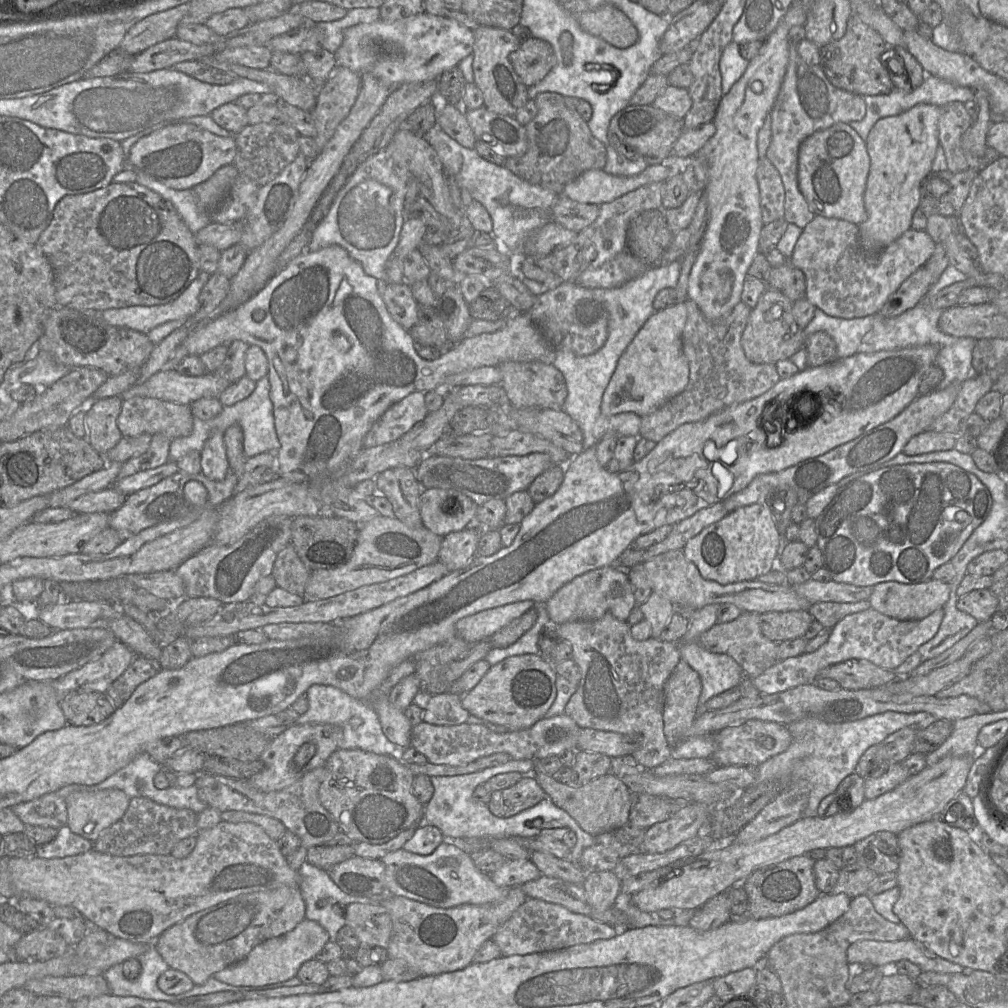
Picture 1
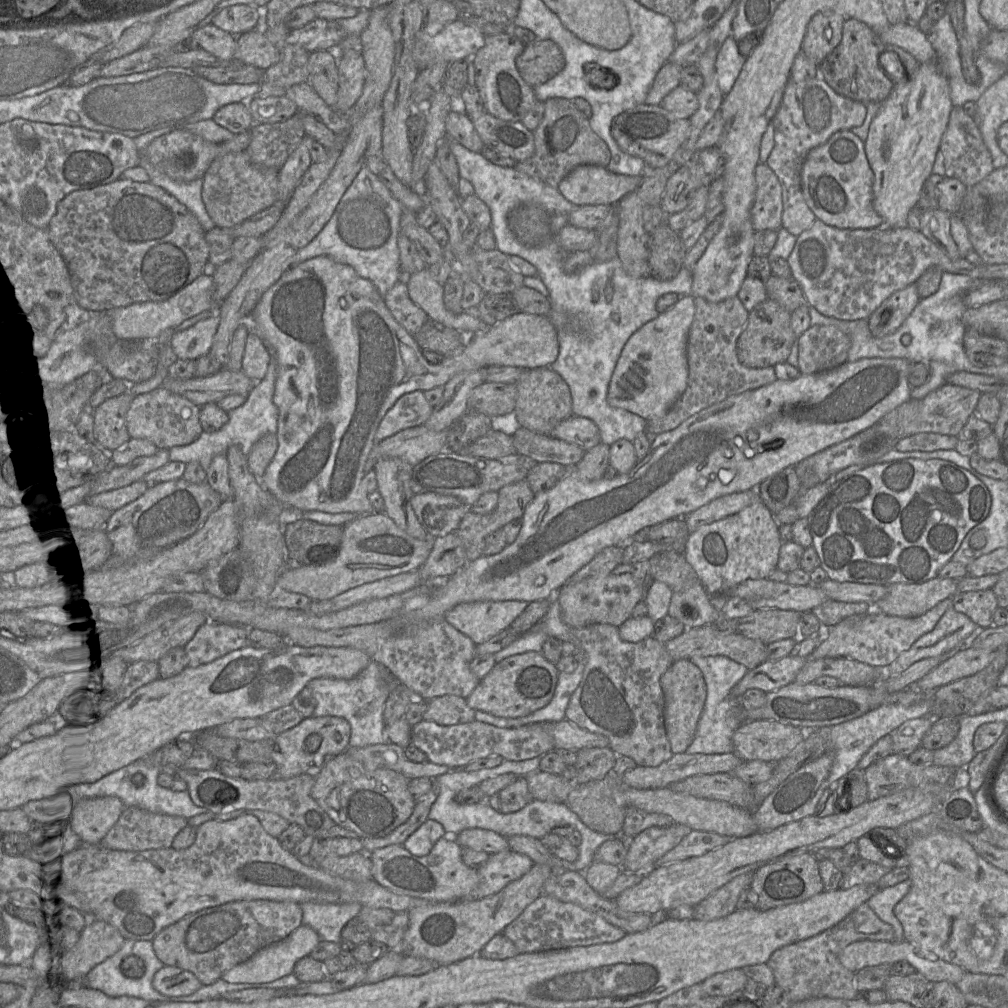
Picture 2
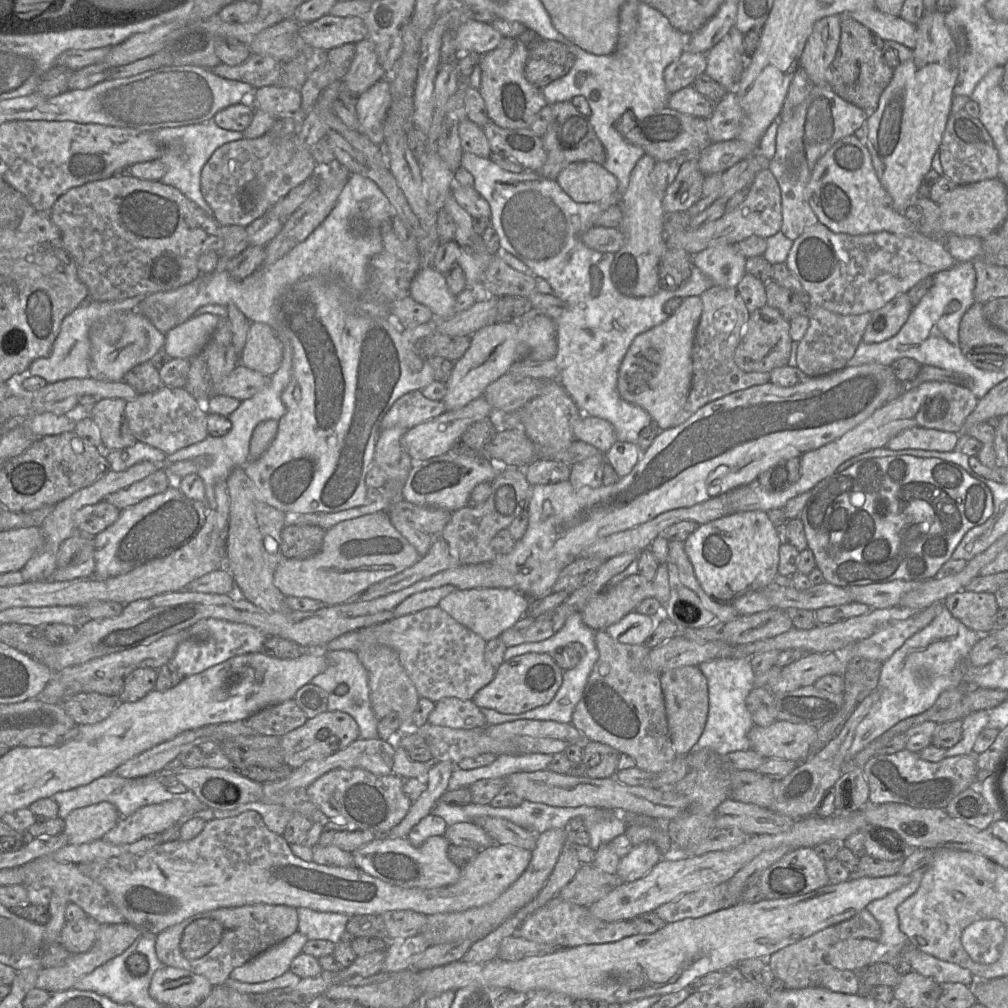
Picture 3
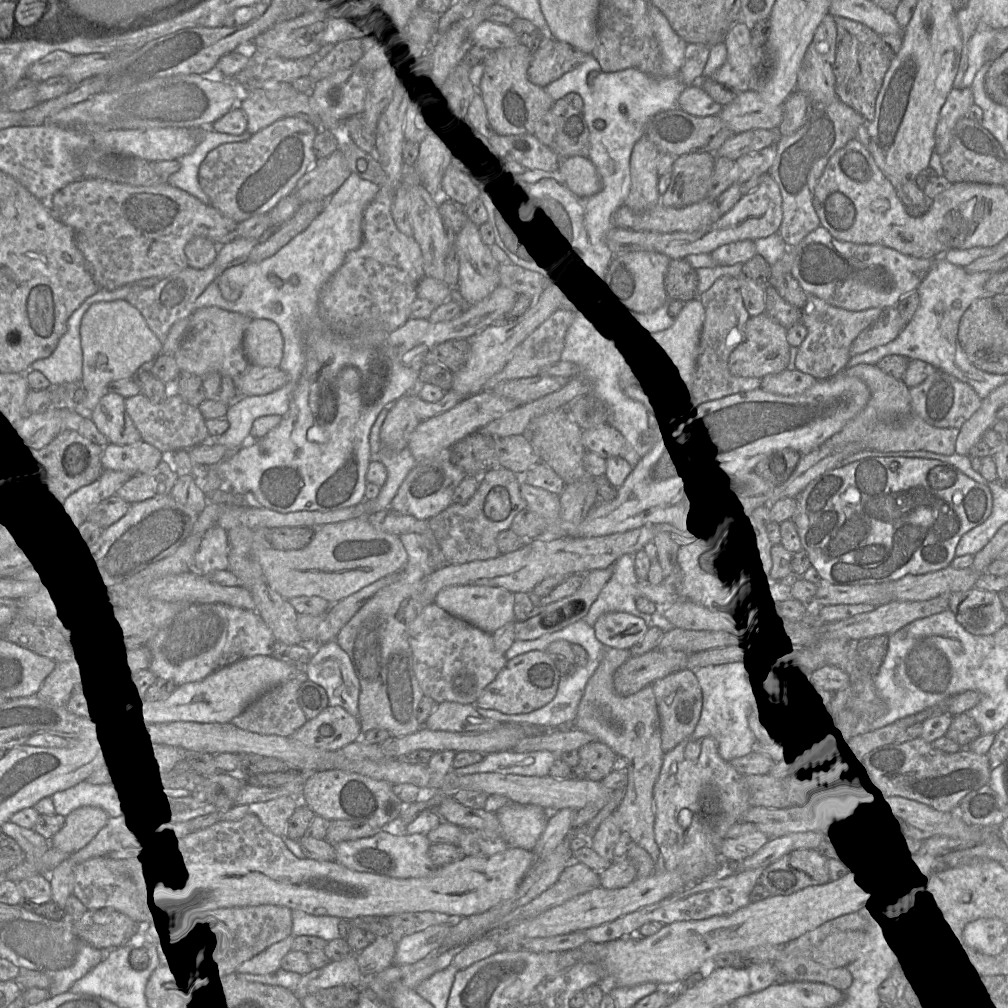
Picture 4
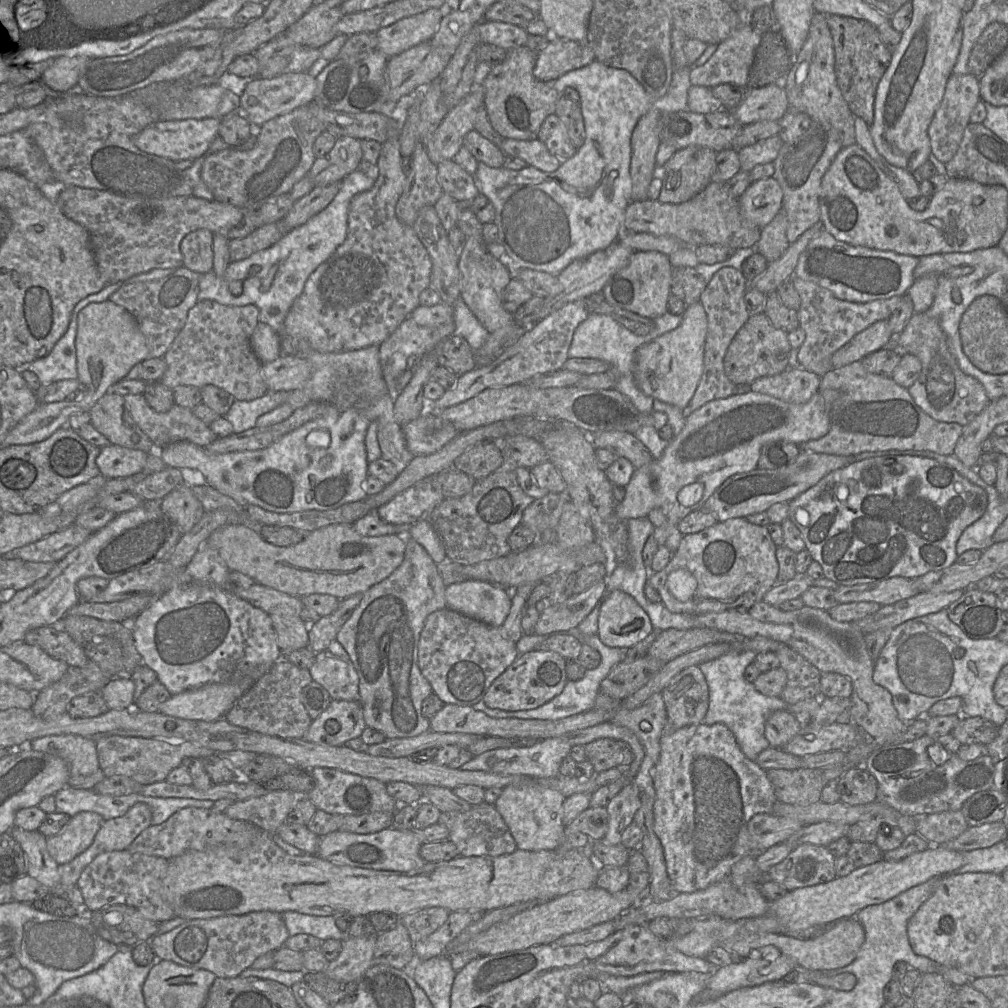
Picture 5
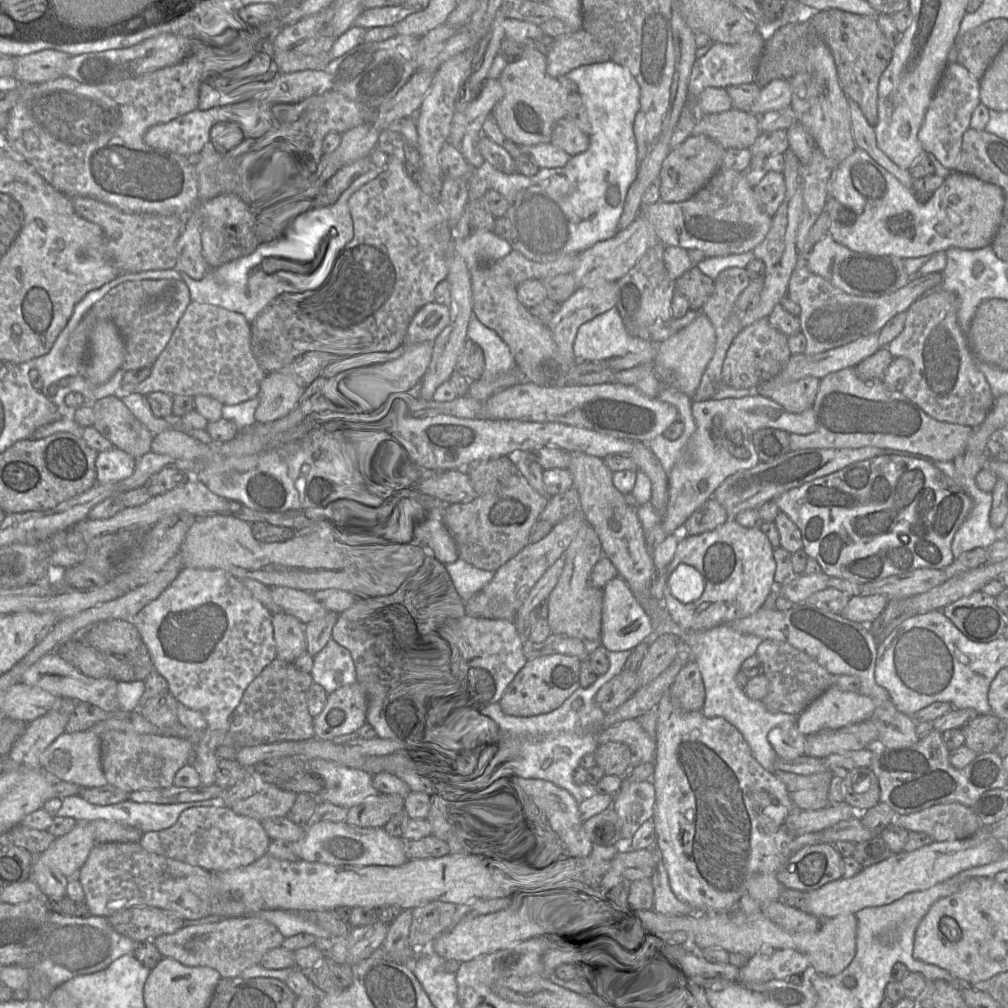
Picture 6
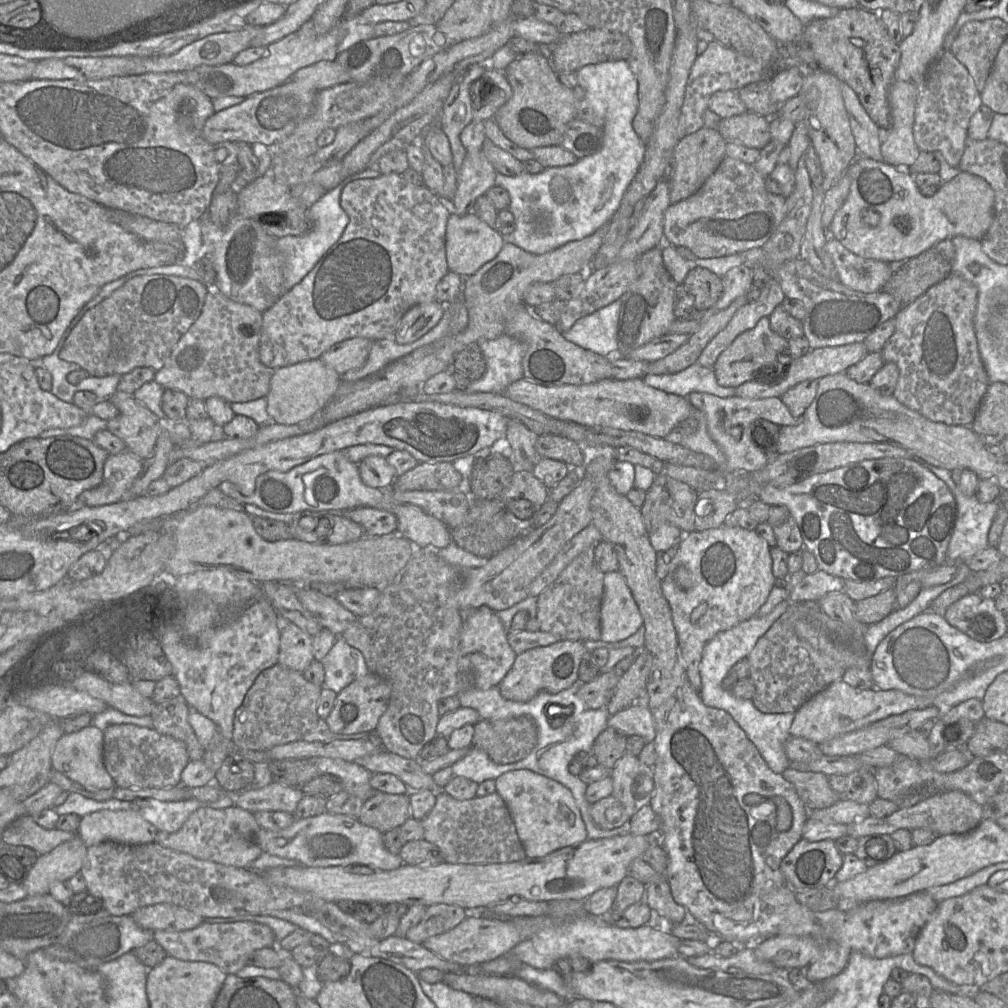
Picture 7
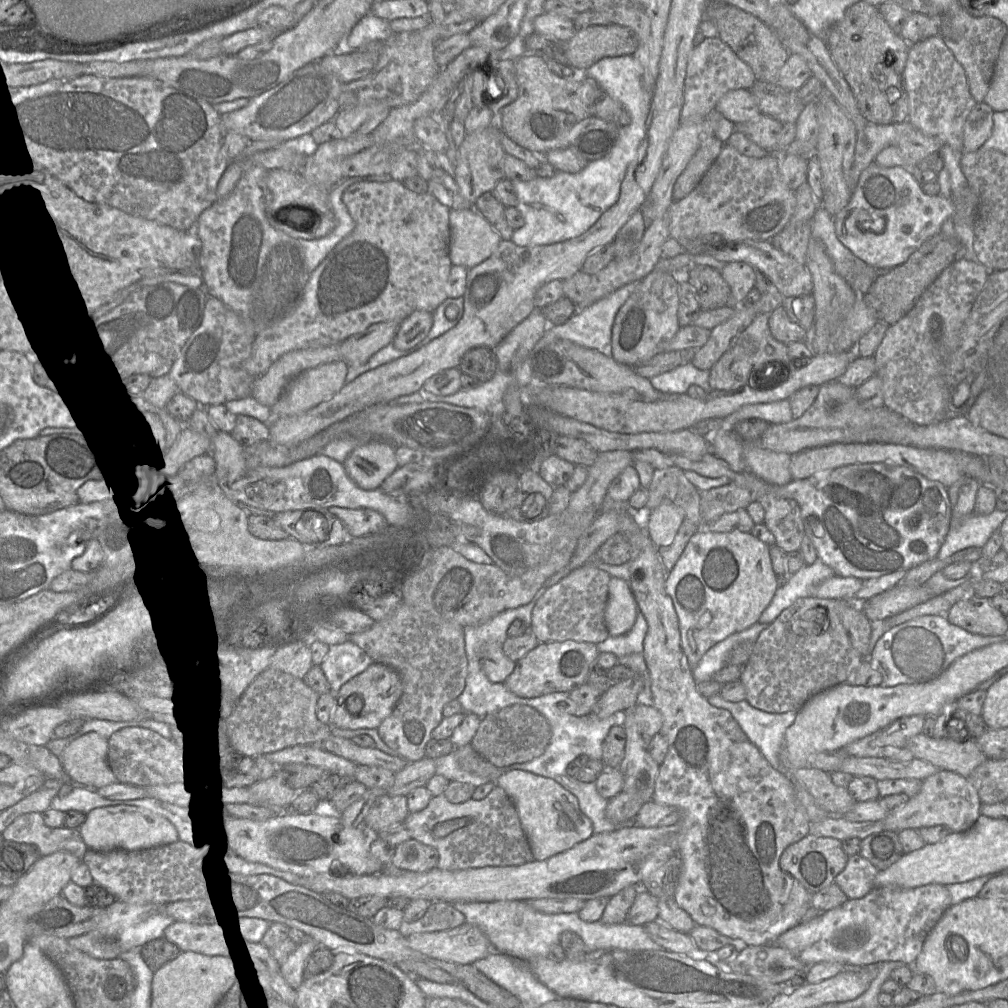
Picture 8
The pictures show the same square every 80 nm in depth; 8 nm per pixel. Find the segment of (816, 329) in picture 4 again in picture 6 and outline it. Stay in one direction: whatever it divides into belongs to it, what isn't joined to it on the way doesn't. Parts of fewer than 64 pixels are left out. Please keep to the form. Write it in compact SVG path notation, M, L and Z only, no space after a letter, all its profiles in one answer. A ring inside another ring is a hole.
M797 261L789 279L788 290L801 307L800 327L806 338L804 354L819 354L878 333L895 315L906 312L929 290L940 287L941 279L941 273L931 273L915 280L910 278L905 287L893 293L880 297L862 297L845 293L825 278L812 273L804 262Z

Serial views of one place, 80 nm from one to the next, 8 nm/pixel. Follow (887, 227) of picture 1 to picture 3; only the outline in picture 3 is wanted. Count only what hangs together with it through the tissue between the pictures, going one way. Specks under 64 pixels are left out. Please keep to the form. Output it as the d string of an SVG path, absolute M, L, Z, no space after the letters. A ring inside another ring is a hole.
M932 10L925 12L922 18L916 24L916 44L912 49L912 56L907 61L899 64L893 69L893 75L890 83L882 92L878 106L875 112L867 118L868 136L866 139L866 147L871 155L874 168L877 172L878 178L881 181L883 187L887 190L893 199L893 207L898 212L904 212L908 208L916 196L918 196L918 189L925 175L932 169L931 164L934 154L939 150L943 133L945 131L948 118L951 114L951 103L953 98L953 89L956 83L956 79L959 74L958 68L958 46L954 38L952 37L949 29L947 28L944 20L944 14Z

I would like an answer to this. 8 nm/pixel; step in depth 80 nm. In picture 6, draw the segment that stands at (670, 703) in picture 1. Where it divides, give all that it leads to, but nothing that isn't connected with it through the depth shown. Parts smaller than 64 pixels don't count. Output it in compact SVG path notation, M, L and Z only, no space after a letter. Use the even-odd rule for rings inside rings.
M689 659L668 690L673 704L686 711L702 711L706 690L698 664Z

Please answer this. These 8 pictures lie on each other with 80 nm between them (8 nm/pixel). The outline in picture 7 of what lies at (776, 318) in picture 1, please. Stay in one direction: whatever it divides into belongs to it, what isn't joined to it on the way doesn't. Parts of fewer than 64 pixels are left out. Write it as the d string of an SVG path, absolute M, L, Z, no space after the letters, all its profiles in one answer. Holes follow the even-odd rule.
M762 317L757 324L740 335L719 355L713 366L720 386L737 388L750 381L769 381L778 375L794 358L790 354L788 340L775 333L770 327L769 317Z

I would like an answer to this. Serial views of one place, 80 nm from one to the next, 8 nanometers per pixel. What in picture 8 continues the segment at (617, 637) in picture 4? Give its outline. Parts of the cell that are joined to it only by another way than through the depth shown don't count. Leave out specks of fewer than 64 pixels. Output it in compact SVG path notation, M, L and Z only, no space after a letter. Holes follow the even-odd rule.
M610 577L604 619L609 636L620 636L631 630L638 613L637 602L625 580Z

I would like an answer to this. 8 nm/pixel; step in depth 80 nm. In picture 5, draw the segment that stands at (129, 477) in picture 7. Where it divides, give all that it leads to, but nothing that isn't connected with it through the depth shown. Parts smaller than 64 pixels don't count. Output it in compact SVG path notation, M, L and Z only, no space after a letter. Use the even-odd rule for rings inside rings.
M110 444L101 448L96 464L100 474L106 479L121 479L141 472L148 454L138 449Z

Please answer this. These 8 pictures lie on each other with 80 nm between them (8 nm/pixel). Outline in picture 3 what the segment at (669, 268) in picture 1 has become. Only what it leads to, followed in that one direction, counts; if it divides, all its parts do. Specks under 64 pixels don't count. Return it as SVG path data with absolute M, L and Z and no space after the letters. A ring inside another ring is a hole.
M598 261L595 262L594 265L587 265L583 266L583 272L581 274L574 274L574 281L569 281L566 282L564 281L563 284L561 284L561 294L563 294L562 301L564 301L567 305L567 310L560 315L558 318L556 318L555 321L555 326L556 326L556 331L557 331L557 353L554 357L554 360L558 366L559 369L559 376L558 376L558 381L562 384L562 386L565 388L569 396L572 398L578 409L584 414L584 416L593 416L593 417L598 417L601 419L604 419L608 421L614 428L615 434L617 441L620 442L630 442L635 445L638 444L638 436L640 431L649 426L652 423L652 418L650 415L640 406L637 406L635 404L629 403L625 401L624 399L621 398L618 389L617 389L617 379L618 379L618 371L619 367L623 361L623 358L628 351L632 341L634 338L643 333L646 332L647 330L662 324L668 319L667 313L664 311L664 304L670 300L673 297L680 297L680 298L685 298L688 296L700 296L704 291L707 289L711 288L714 284L712 280L706 276L698 267L696 267L693 264L691 276L689 279L678 289L673 290L673 291L667 291L664 289L659 289L655 294L651 296L645 296L645 297L629 297L625 296L622 293L620 293L614 284L612 283L611 276L610 276L610 269L611 265L610 262L606 263L600 263L598 264Z

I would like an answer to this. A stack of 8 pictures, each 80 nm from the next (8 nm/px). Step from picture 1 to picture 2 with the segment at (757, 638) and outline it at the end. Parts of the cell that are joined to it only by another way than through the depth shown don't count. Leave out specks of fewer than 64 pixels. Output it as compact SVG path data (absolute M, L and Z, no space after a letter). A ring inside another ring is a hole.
M714 625L686 629L679 636L665 643L667 652L674 661L696 656L726 656L752 670L766 661L766 644L738 633L719 630Z

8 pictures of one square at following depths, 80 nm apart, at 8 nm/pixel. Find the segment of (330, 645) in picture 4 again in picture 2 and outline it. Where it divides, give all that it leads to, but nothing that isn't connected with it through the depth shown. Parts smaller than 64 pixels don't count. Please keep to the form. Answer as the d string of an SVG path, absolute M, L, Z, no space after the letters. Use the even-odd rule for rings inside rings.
M371 661L364 670L352 679L315 678L307 684L316 700L316 708L312 717L336 716L347 720L351 726L349 747L390 743L385 734L383 712L386 700L397 684L400 683L389 669L374 661Z

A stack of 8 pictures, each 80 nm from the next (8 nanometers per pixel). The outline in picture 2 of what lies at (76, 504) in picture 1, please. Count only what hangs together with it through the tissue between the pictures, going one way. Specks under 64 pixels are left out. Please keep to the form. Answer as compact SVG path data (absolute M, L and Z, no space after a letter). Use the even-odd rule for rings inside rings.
M139 480L121 488L90 495L85 502L113 512L138 499L149 486L146 481Z

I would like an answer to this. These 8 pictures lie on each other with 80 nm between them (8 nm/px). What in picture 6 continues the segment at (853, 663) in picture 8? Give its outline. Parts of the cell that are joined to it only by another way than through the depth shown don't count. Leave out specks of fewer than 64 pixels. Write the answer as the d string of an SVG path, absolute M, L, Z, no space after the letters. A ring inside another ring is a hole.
M765 639L759 645L756 655L762 664L762 673L769 680L769 690L762 699L771 712L799 716L832 684L835 678L805 652L787 642Z

